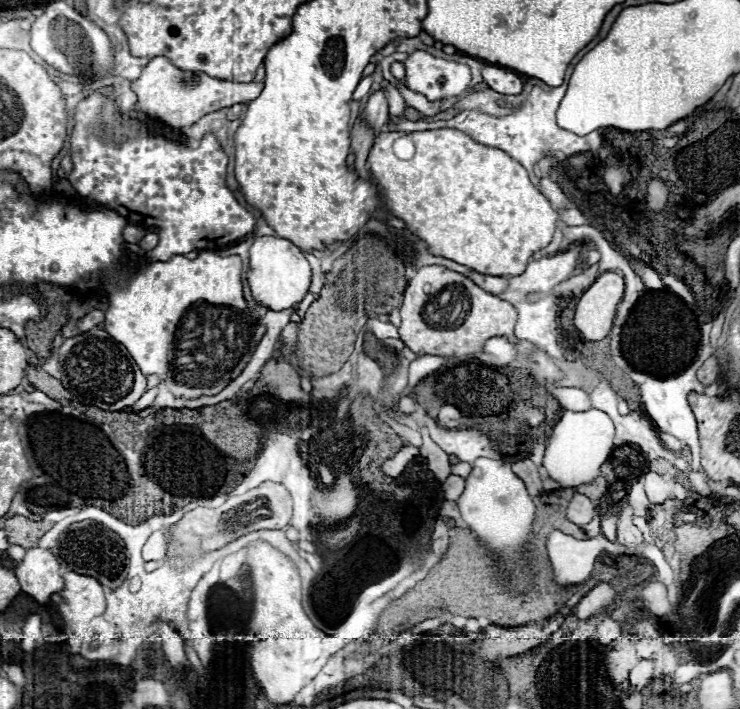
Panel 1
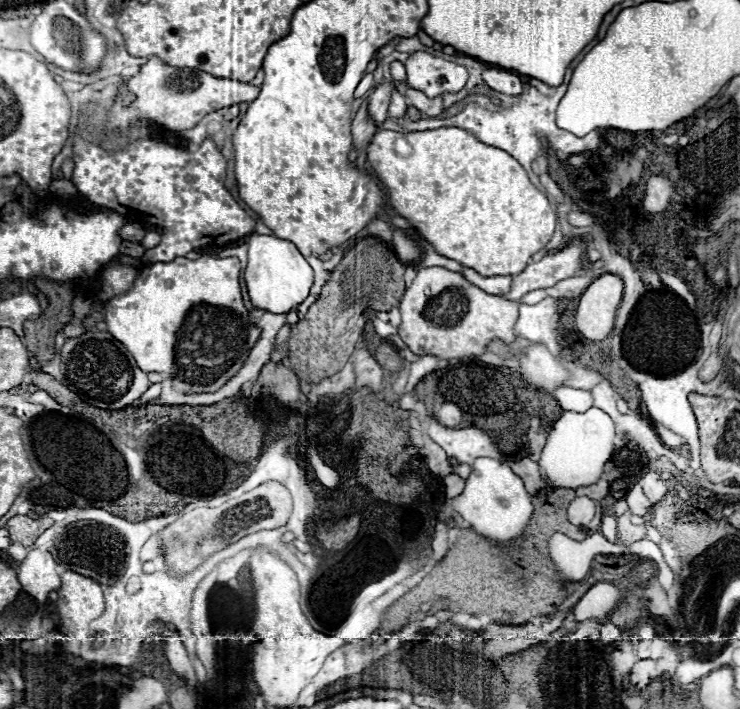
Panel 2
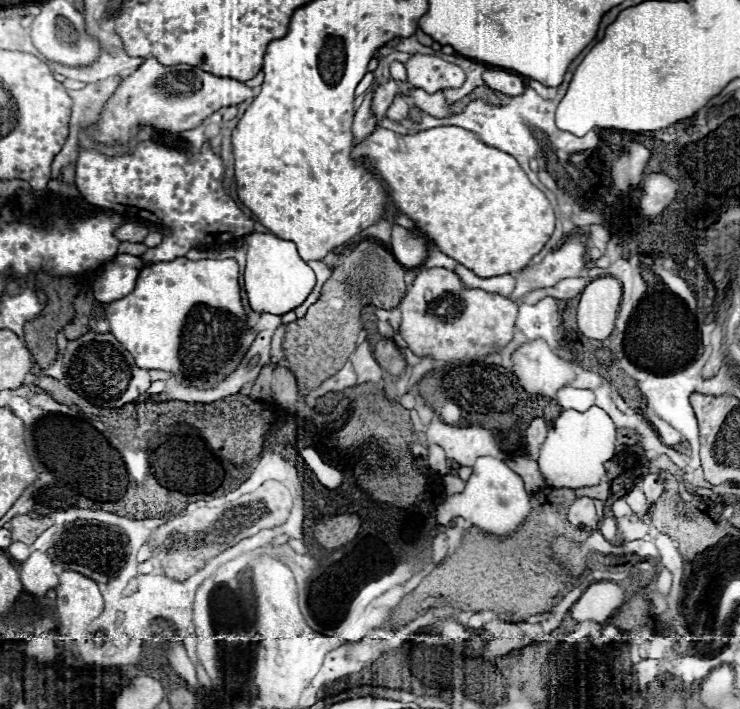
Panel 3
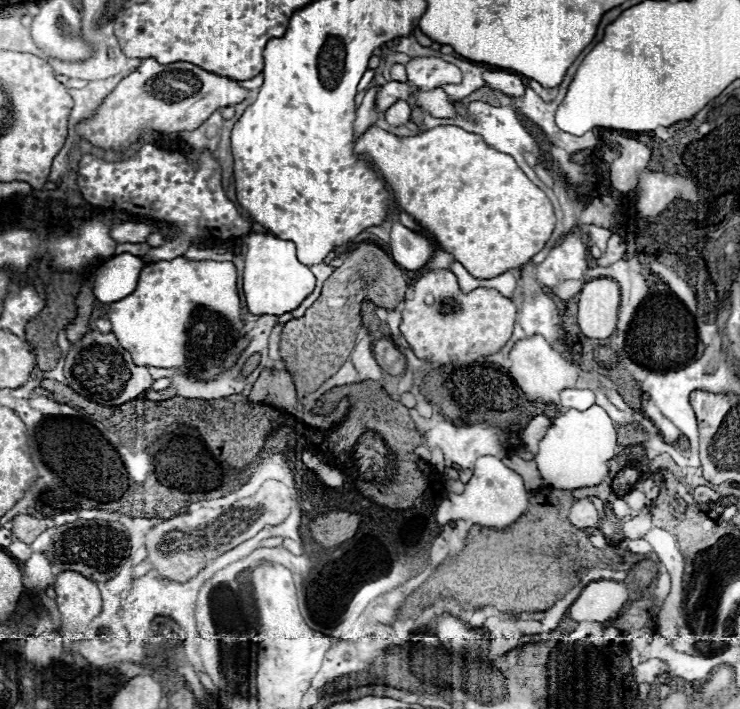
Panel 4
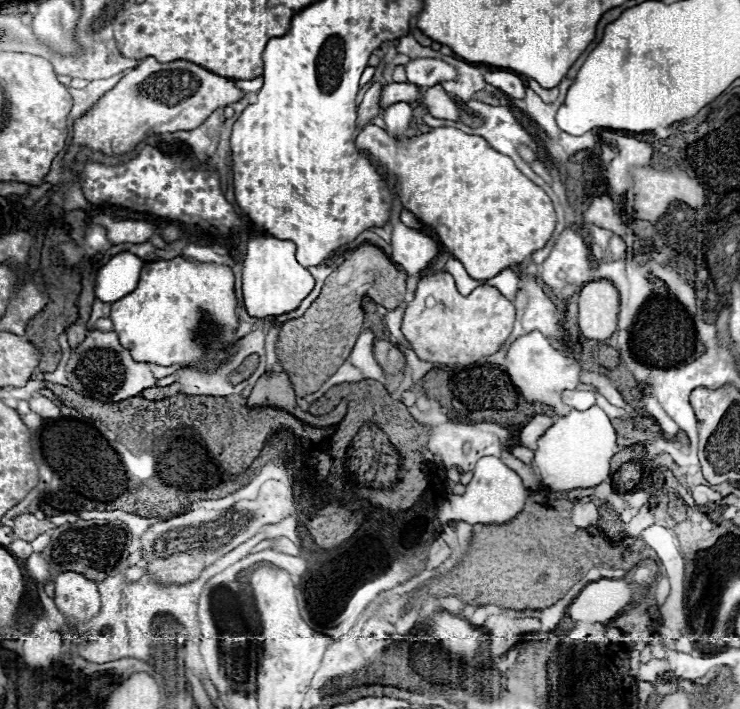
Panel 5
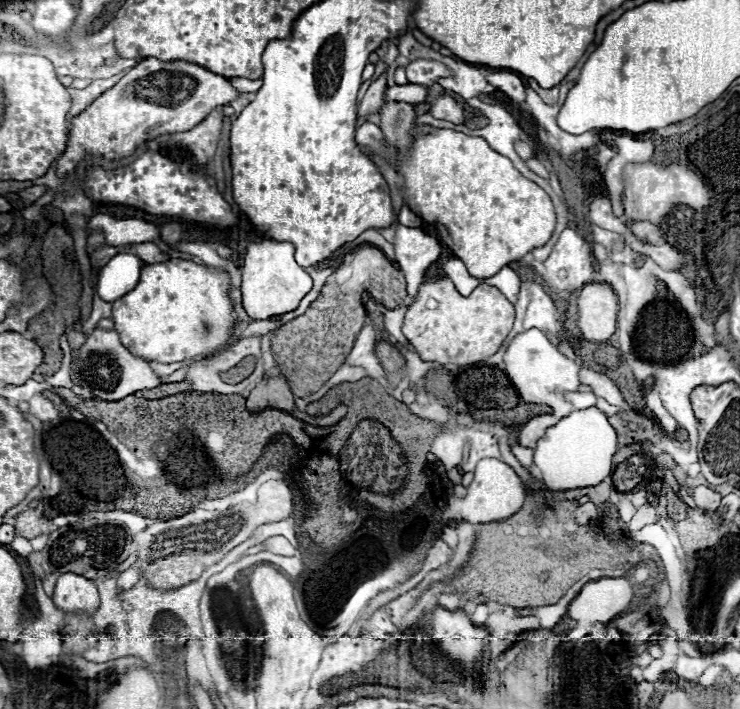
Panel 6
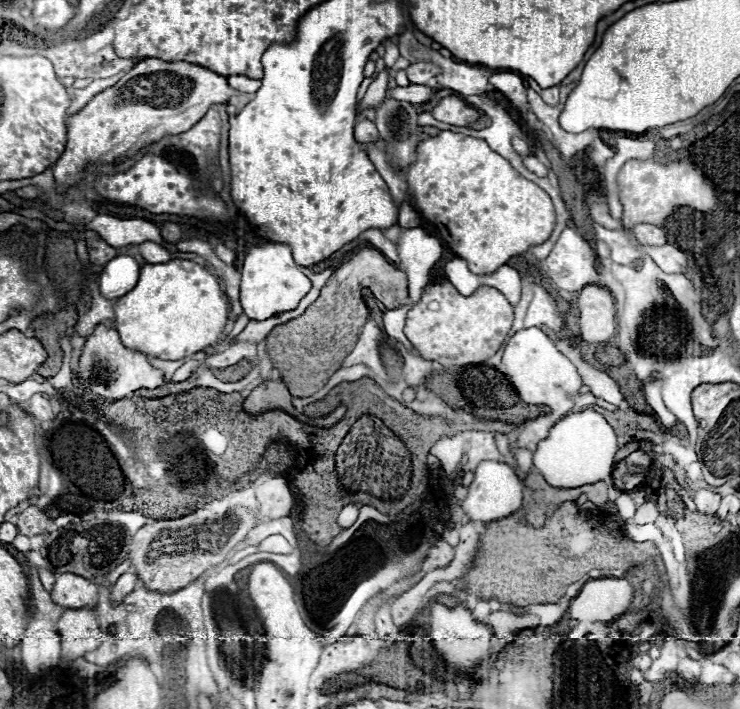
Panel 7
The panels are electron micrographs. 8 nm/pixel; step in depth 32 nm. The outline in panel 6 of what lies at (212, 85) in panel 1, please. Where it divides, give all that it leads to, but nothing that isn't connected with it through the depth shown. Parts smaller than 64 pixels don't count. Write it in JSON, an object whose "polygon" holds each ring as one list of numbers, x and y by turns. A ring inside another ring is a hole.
{"polygon":[[144,58,132,70,128,70,126,76,114,88,110,88,108,92,98,96,92,106,88,106,80,116,76,116,72,120,66,152,58,160,58,176,64,176,66,172,74,174,82,156,106,156,106,158,130,156,142,142,146,142,150,138,192,130,210,114,210,110,214,110,218,106,226,106,232,100,236,100,238,96,240,96,240,92,230,84,230,80,226,80,224,76,218,76,202,66,182,62,182,60,160,62,156,58]]}

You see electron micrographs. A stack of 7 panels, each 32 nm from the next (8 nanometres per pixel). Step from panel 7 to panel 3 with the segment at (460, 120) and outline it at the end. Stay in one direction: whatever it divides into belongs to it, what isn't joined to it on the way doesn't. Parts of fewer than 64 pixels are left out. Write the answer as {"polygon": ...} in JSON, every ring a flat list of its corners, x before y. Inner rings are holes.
{"polygon":[[410,88,410,92,406,96,408,96,408,102,410,104,414,104,416,108,420,108,422,112,426,112,430,116,436,116,436,118,450,116,450,108,446,106,446,100,444,100,444,94,442,92,436,92,436,94,430,96,424,90]]}

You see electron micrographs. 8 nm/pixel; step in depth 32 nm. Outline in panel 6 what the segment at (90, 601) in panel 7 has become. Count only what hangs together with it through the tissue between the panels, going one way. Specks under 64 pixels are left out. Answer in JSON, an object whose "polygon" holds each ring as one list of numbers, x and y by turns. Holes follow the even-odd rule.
{"polygon":[[74,572,58,576,52,600,62,612,74,612,78,616,92,616,100,604,96,584]]}

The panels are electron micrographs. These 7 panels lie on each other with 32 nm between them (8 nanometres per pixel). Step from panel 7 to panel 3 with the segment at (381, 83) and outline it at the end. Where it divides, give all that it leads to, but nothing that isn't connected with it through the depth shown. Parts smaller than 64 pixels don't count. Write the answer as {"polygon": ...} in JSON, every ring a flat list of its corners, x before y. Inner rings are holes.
{"polygon":[[372,90,366,94,362,106,356,110,356,116,354,116,352,134,354,134,356,144,366,140,366,136,370,136,370,132,374,132,374,128,376,128,376,118,370,112,370,100,372,100]]}

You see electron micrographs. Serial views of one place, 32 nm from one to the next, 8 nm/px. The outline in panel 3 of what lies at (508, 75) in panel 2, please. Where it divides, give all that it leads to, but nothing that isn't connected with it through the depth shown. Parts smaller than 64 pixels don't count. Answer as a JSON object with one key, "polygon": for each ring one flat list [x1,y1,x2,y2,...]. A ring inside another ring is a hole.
{"polygon":[[486,70,486,72,482,72,482,78,484,78,486,86,496,88,502,94,520,96,524,92,524,82,516,74,510,74,510,72,504,72,504,70]]}

